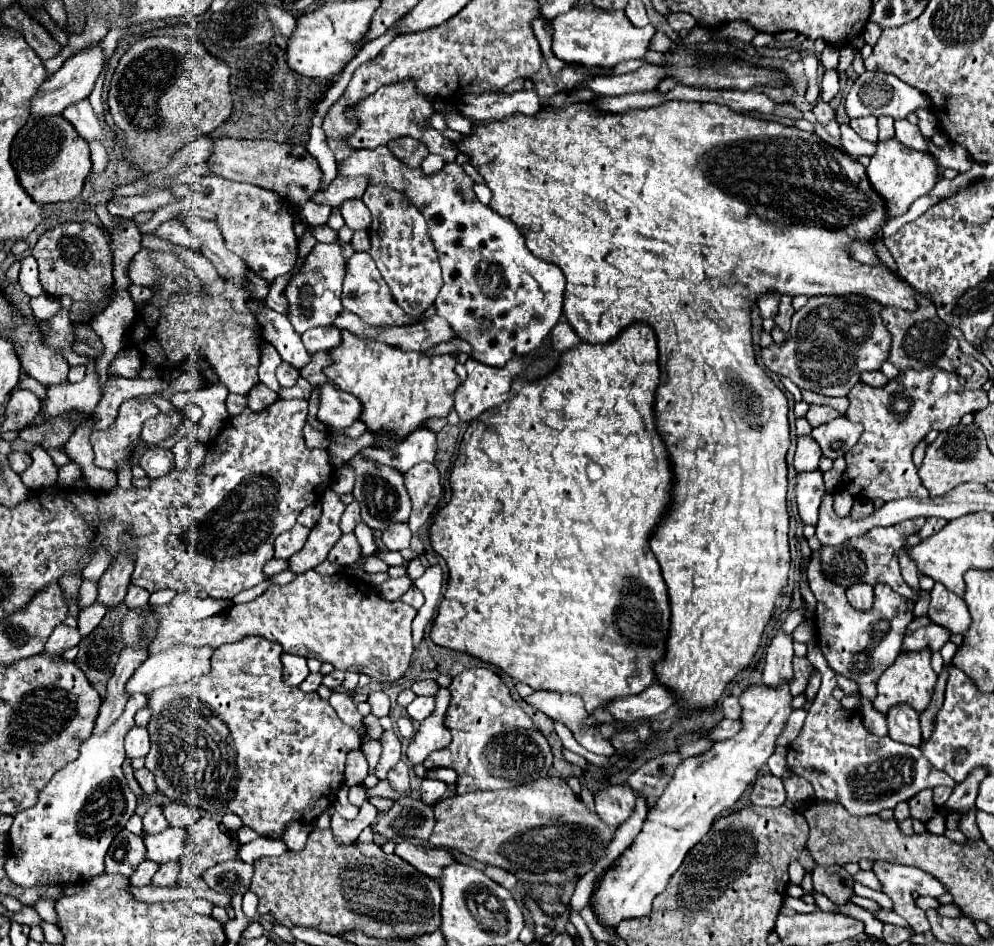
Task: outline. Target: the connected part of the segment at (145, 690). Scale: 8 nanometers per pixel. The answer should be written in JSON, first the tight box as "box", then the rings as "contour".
{"box":[125,646,198,696],"contour":[[[175,646],[159,654],[149,654],[149,658],[133,672],[133,676],[125,684],[125,694],[151,696],[151,692],[157,688],[191,682],[198,678],[193,677],[195,664],[197,650],[189,646]]]}

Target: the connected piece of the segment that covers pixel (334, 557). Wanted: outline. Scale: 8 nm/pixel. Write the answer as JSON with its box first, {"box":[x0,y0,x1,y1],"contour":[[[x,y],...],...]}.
{"box":[327,534,361,566],"contour":[[[343,534],[337,544],[331,548],[327,560],[333,562],[333,564],[339,564],[339,566],[349,566],[353,564],[357,558],[361,556],[361,548],[357,544],[357,538],[355,534]]]}

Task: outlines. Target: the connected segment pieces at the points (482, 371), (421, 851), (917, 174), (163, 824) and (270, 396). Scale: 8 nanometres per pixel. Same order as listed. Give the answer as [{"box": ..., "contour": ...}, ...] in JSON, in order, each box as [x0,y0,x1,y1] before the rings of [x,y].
[{"box":[455,358,529,422],"contour":[[[513,358],[503,368],[491,368],[467,360],[467,380],[455,392],[455,412],[459,414],[459,420],[471,422],[485,410],[505,402],[513,378],[521,374],[527,360],[529,358]]]},{"box":[395,842,455,880],"contour":[[[409,842],[397,844],[395,854],[399,858],[403,858],[405,862],[409,862],[413,868],[417,868],[421,874],[425,874],[427,878],[433,878],[433,880],[439,880],[443,868],[447,868],[449,864],[455,862],[455,858],[449,850],[435,848],[435,846],[415,846]]]},{"box":[867,138,937,218],"contour":[[[889,138],[877,144],[877,154],[875,158],[871,158],[867,166],[867,178],[871,182],[871,188],[883,198],[887,208],[887,218],[895,218],[905,214],[917,198],[933,190],[937,182],[937,164],[931,154],[911,150],[897,138]]]},{"box":[143,806,169,834],"contour":[[[153,806],[143,816],[143,832],[145,834],[159,834],[169,828],[169,822],[163,818],[163,810],[159,806]]]},{"box":[247,384,277,412],"contour":[[[257,384],[249,394],[247,394],[247,404],[251,412],[261,412],[267,406],[271,406],[277,400],[277,394],[273,390],[267,390],[267,386]]]}]

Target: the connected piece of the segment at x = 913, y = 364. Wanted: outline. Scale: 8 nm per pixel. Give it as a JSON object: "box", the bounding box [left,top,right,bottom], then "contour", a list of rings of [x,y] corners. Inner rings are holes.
{"box":[883,294,963,372],"contour":[[[915,294],[915,300],[919,308],[913,312],[905,312],[895,306],[887,306],[883,310],[883,322],[893,336],[889,362],[895,364],[899,370],[907,370],[907,368],[925,370],[929,366],[935,366],[935,368],[953,372],[963,360],[959,342],[951,336],[947,324],[935,314],[935,306],[931,306],[929,298],[925,298],[923,294]]]}

